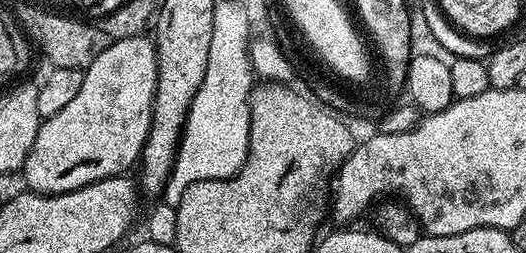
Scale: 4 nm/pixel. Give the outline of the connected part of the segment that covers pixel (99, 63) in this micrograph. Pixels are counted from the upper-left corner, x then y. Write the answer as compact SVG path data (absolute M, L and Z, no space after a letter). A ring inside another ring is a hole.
M138 35L108 42L105 53L83 71L81 93L61 113L42 120L21 172L26 190L60 195L130 172L138 164L151 128L157 57L150 38Z

